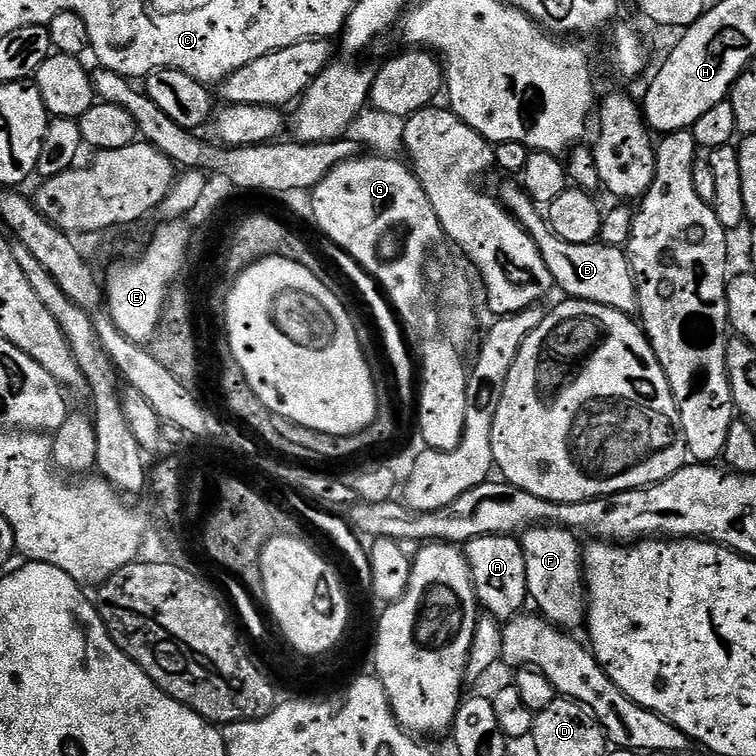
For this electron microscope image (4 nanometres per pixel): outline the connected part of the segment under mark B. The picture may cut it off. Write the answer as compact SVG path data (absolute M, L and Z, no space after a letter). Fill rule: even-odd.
M519 183L502 185L500 192L498 191L498 199L532 235L550 270L553 285L557 289L561 288L565 297L594 302L629 314L637 311L636 277L632 275L632 263L628 261L628 253L624 248L611 248L609 244L599 242L571 244L558 238L553 234L552 226L542 215L541 209Z

